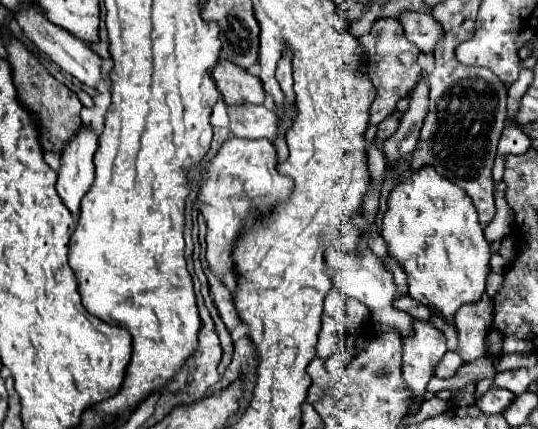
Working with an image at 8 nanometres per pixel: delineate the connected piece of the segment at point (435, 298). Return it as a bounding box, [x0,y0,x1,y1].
[380,166,490,322]

